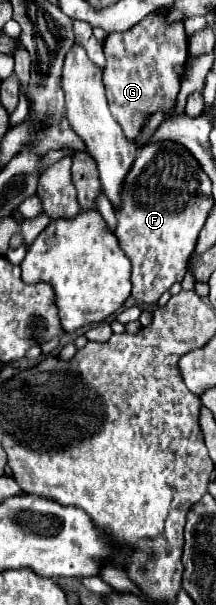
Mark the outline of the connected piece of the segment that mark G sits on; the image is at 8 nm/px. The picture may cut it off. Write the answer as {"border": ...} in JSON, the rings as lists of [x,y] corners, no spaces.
{"border":[[[164,17],[158,21],[140,21],[130,27],[124,37],[108,37],[104,41],[106,69],[104,87],[114,119],[120,123],[128,139],[136,139],[146,115],[158,109],[172,109],[176,95],[180,91],[178,65],[186,63],[188,43],[186,43],[184,23],[166,23]]]}

